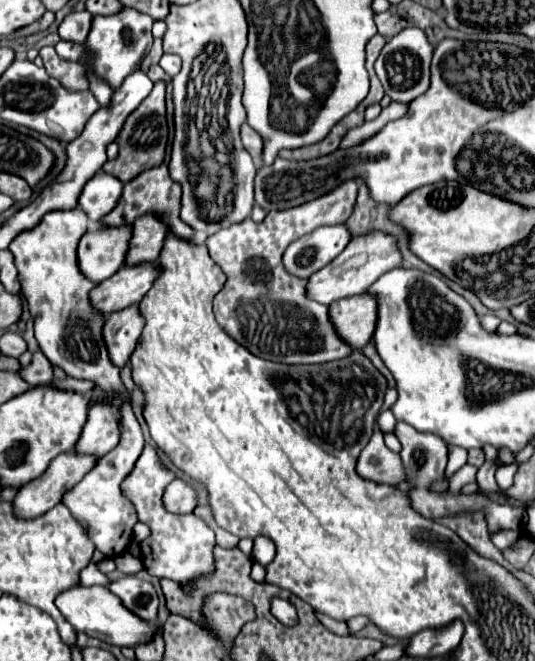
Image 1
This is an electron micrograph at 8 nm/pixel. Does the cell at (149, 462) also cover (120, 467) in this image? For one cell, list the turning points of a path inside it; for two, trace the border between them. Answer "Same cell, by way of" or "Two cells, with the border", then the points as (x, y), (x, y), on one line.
Two cells, with the border (125, 495), (121, 484), (123, 480), (127, 479), (127, 476), (131, 475), (132, 469), (141, 457), (146, 443)

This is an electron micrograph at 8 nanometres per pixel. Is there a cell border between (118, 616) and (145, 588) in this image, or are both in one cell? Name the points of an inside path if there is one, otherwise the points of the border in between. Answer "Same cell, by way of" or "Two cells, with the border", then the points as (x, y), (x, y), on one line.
Two cells, with the border (108, 586), (109, 590), (121, 600), (123, 606), (132, 612), (132, 615), (137, 615), (141, 620), (146, 620), (148, 623), (155, 623)

